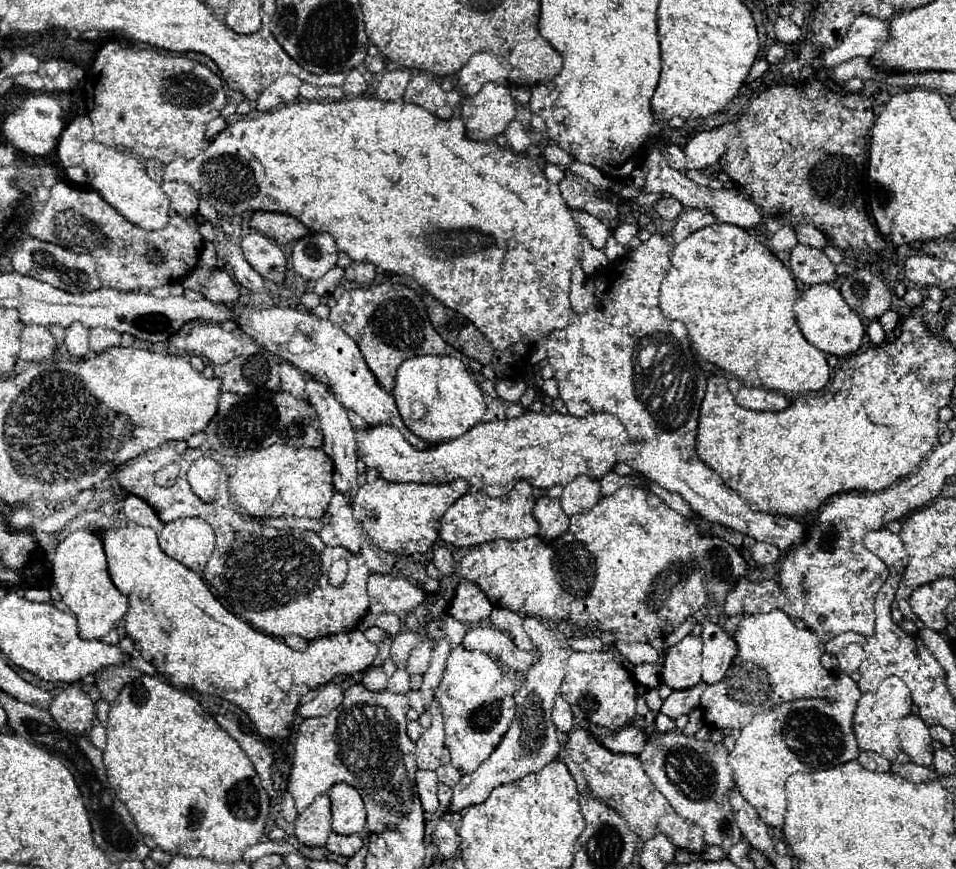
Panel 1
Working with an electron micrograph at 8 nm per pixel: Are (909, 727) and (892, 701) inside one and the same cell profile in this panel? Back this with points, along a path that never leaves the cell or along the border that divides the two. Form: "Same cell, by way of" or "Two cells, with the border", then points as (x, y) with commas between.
Two cells, with the border (901, 751), (899, 740), (897, 739), (898, 726), (902, 718), (911, 715)

